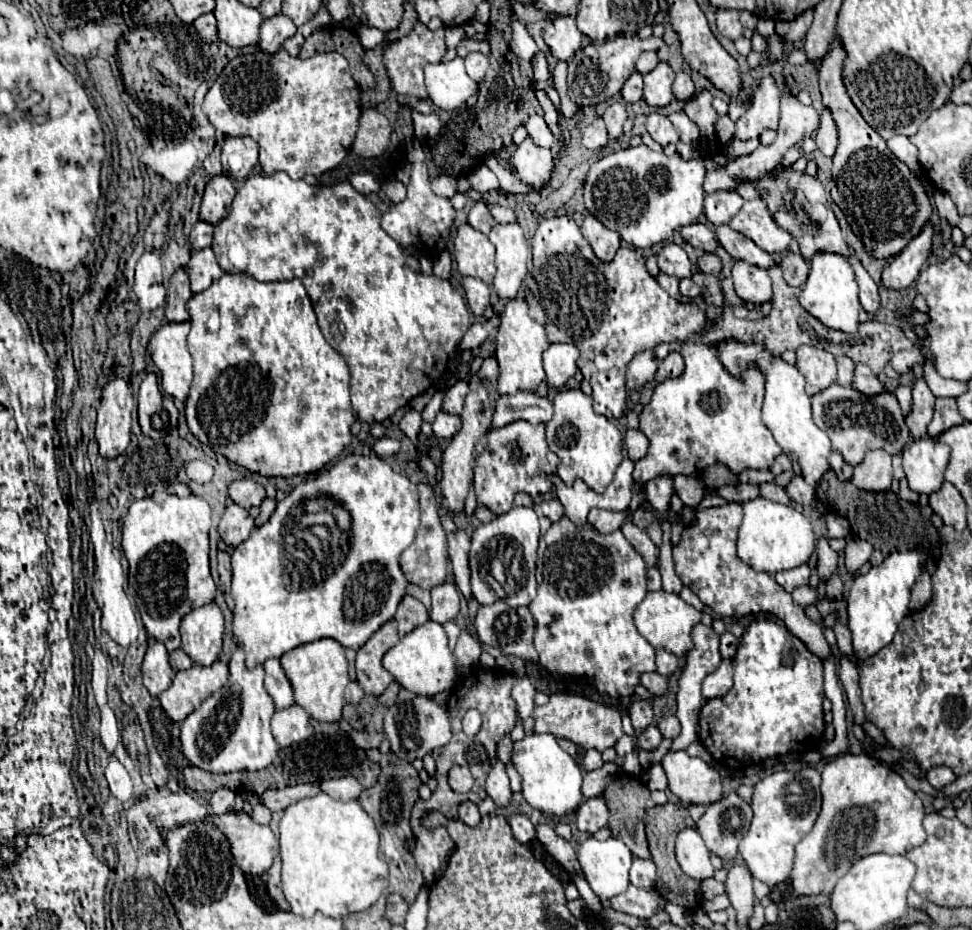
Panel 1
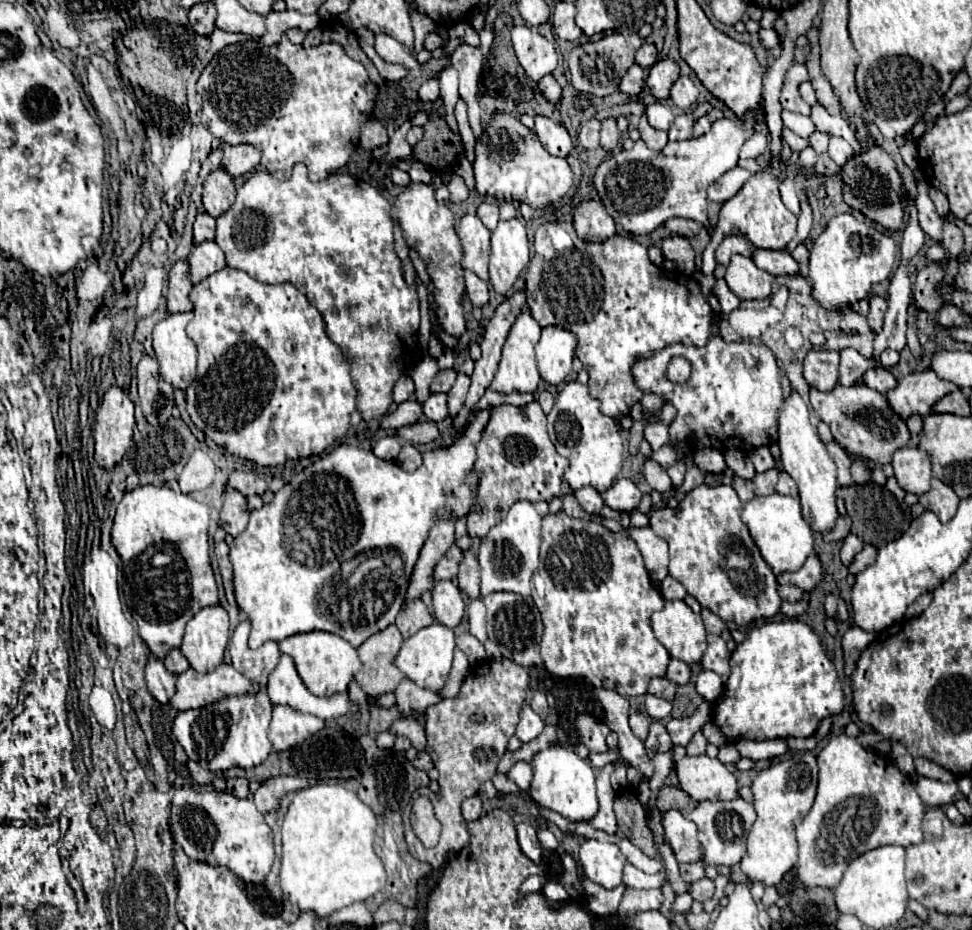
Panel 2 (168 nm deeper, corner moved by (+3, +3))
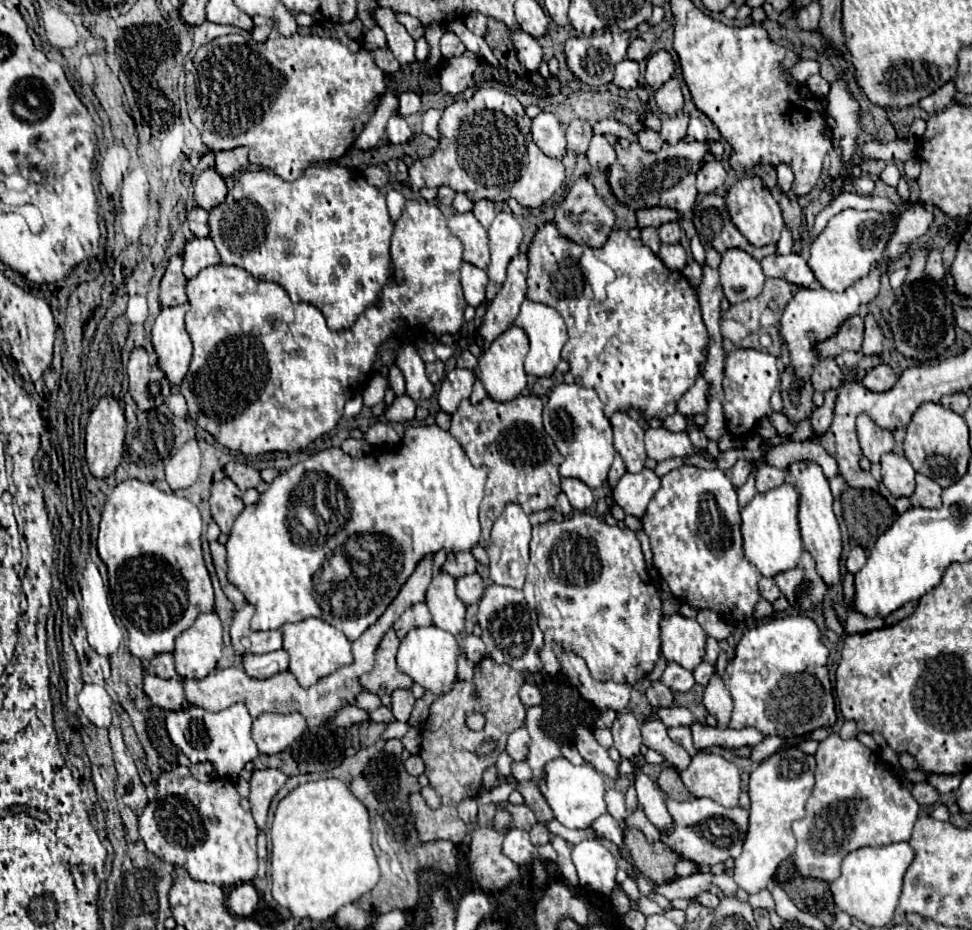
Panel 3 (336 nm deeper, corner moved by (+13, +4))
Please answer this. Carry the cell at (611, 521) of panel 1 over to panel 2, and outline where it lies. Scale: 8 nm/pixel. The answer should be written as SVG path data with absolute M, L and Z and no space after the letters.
M586 486L586 488L582 488L582 490L576 490L574 496L576 496L576 500L580 502L580 506L582 506L588 514L600 514L604 502L602 502L600 494L598 494L594 488Z

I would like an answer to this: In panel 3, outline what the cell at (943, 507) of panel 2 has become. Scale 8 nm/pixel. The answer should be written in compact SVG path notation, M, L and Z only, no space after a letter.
M916 475L916 491L910 497L914 507L942 507L942 487L926 475Z

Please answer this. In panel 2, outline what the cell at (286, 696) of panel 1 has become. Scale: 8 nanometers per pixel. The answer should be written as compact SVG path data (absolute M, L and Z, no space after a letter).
M282 654L276 670L268 678L268 696L272 704L286 704L298 712L308 712L318 718L338 718L348 712L348 694L332 696L330 700L314 696L300 680L290 656Z

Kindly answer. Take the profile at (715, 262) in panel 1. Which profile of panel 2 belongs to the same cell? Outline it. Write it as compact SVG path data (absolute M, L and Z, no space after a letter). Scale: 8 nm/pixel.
M728 236L722 240L722 244L716 248L716 262L722 266L730 264L730 258L734 254L742 254L742 256L750 256L752 254L752 244L744 238L744 236Z

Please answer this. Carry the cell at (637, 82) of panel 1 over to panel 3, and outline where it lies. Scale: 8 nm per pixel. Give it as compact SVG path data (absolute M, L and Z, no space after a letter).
M624 59L616 65L616 73L614 73L614 83L622 89L634 89L638 87L638 79L640 79L640 71L638 71L638 63Z

